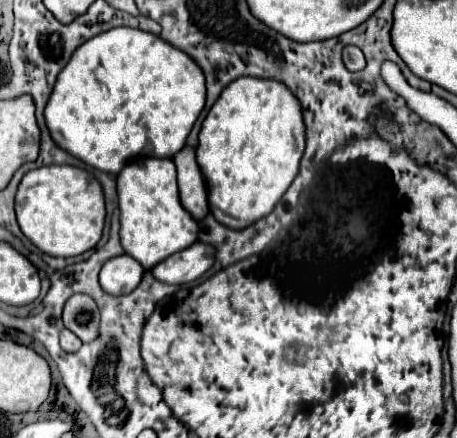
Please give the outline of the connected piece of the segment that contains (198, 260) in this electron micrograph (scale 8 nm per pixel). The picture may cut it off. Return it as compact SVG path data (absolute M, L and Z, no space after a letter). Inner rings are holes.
M193 243L185 251L179 251L165 261L157 263L151 273L157 281L169 285L183 285L199 279L213 265L213 249L205 243Z

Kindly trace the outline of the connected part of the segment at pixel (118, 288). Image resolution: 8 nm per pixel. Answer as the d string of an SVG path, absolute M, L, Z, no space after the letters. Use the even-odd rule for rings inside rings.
M119 255L103 265L99 273L99 285L109 295L127 295L139 285L143 271L145 269L135 259L129 255Z

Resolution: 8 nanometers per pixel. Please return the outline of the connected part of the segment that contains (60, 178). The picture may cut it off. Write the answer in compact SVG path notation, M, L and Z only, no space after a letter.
M49 165L23 175L15 195L17 223L23 235L51 257L75 257L97 245L103 233L105 199L93 175L79 167Z

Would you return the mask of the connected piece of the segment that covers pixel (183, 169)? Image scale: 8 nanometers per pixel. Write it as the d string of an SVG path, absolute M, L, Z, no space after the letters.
M183 147L183 151L179 151L173 157L173 161L177 165L177 185L181 205L195 221L201 221L209 213L209 205L207 205L207 189L199 165L195 161L195 151Z

